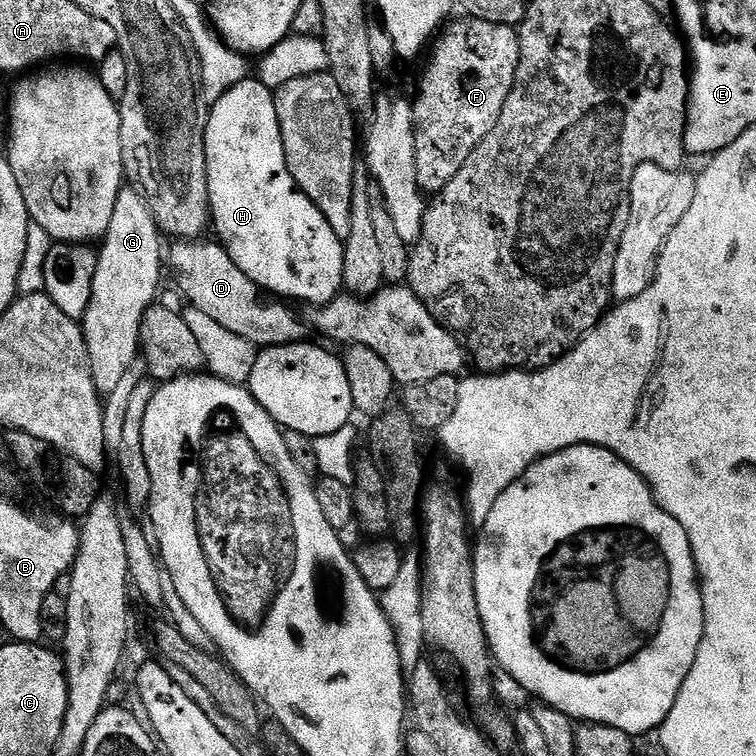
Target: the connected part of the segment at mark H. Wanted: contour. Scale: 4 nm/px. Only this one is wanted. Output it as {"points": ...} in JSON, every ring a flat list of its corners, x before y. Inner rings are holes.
{"points":[[258,78,246,79,226,94,222,94,222,98,218,98,218,102,211,105,209,112,212,113,209,116,207,113,206,123,203,125,206,170,208,171,208,198,214,205,214,232,216,228,217,234,220,235,217,236,219,243,224,245,230,258,234,258,234,262,242,270,242,274,246,274,246,278,253,280,265,293,273,292,276,295,273,297,283,298,288,302,292,302,290,300,305,300,305,305,319,306,341,295,344,286,342,278,344,242,338,238,338,234,334,234,334,230,330,230,330,222,326,222,326,218,322,218,322,210,318,210,318,206,314,206,314,202,310,202,310,198,306,198,306,194,300,192,300,187,296,185,286,166,286,154,282,146,282,130,278,126,276,98,273,89,266,87]]}

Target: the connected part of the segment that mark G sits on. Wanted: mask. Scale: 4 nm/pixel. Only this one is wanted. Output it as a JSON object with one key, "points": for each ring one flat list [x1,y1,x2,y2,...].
{"points":[[131,186,121,188,118,202,114,202,114,218,110,218,110,226,98,248,94,270,94,294,90,294,90,306,82,321,94,386,101,394,116,389,122,374,126,374,126,370,137,363,138,353,141,351,142,318,146,310,158,300,156,291,160,288,160,240,162,241,160,225,150,214,144,199]]}

